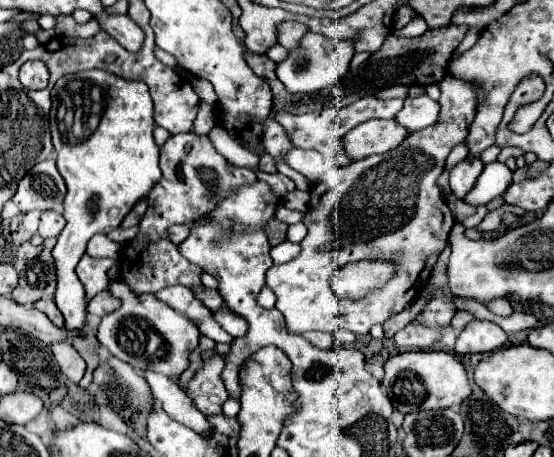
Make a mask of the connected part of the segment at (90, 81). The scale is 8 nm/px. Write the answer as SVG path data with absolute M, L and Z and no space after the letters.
M86 70L78 74L66 74L62 76L54 88L52 88L52 110L50 110L50 130L52 130L52 144L56 150L56 166L62 174L68 194L64 198L64 218L66 226L58 236L58 244L52 250L54 264L56 264L56 306L64 316L64 328L68 330L80 330L86 322L86 292L80 284L74 268L80 260L80 256L86 250L88 240L96 232L110 232L112 230L112 218L108 216L110 208L118 208L120 216L114 218L114 228L120 226L122 218L132 210L132 206L146 196L152 186L160 180L162 172L158 166L158 146L154 144L152 130L152 98L148 94L148 86L144 82L132 82L118 78L104 70Z

